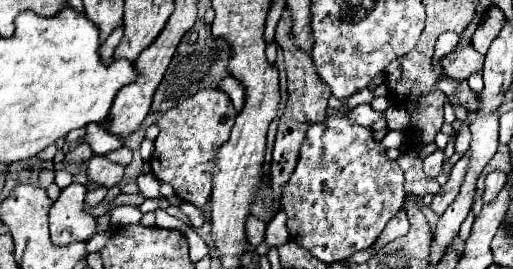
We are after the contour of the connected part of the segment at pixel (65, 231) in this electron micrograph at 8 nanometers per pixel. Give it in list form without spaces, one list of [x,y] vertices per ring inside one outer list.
[[[71,184],[61,190],[61,196],[53,202],[49,212],[51,242],[55,246],[67,246],[73,242],[89,240],[95,234],[95,218],[85,212],[85,194],[83,184]]]

